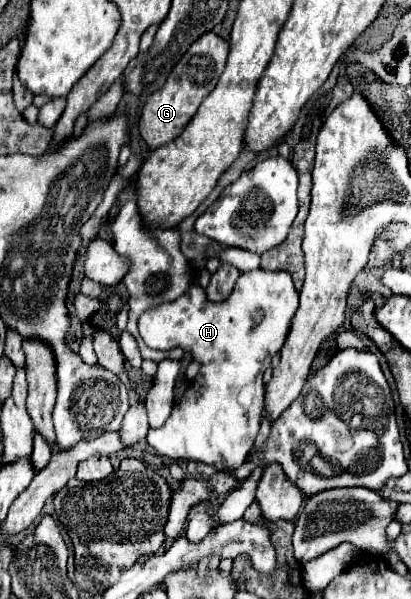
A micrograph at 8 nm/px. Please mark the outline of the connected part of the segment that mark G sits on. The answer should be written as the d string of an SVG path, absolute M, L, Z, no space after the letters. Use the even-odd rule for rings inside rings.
M207 31L189 47L189 51L183 55L183 59L179 59L179 63L173 67L171 75L167 77L167 83L155 95L151 95L151 99L147 99L147 103L141 111L139 131L141 131L141 137L145 139L145 143L149 145L149 149L157 149L157 147L169 143L183 131L183 127L189 123L189 119L199 109L201 101L217 85L219 75L223 73L223 67L225 67L227 53L229 53L229 43L223 37L219 37L217 33Z

